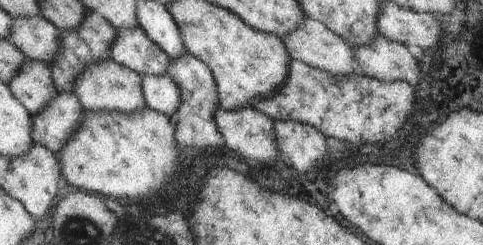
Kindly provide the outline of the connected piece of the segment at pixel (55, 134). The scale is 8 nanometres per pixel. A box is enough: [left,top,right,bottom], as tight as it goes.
[33,91,83,157]

